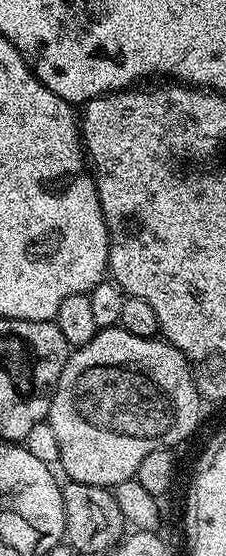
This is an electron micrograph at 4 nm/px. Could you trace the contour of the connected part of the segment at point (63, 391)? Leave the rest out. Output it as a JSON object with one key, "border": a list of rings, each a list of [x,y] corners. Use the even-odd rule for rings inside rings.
{"border":[[[120,325],[100,329],[93,336],[93,340],[89,340],[89,344],[74,347],[68,353],[67,363],[55,385],[55,394],[51,397],[49,421],[53,432],[57,432],[57,440],[59,441],[58,465],[63,466],[64,472],[67,473],[66,477],[70,481],[80,482],[81,484],[97,484],[108,488],[114,488],[122,482],[132,481],[139,473],[141,460],[145,460],[145,456],[149,456],[151,453],[151,447],[158,443],[164,443],[165,440],[181,438],[187,434],[187,431],[191,430],[191,427],[195,424],[196,399],[191,381],[188,381],[187,372],[183,369],[185,359],[187,359],[185,355],[176,346],[171,345],[162,337],[146,338],[145,336],[137,336],[133,332],[124,330]]]}

